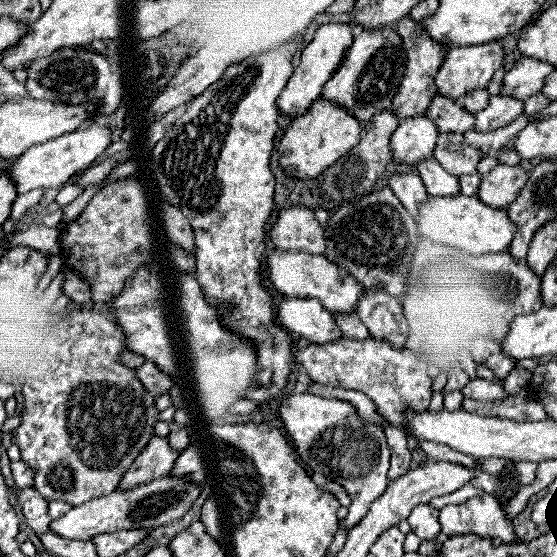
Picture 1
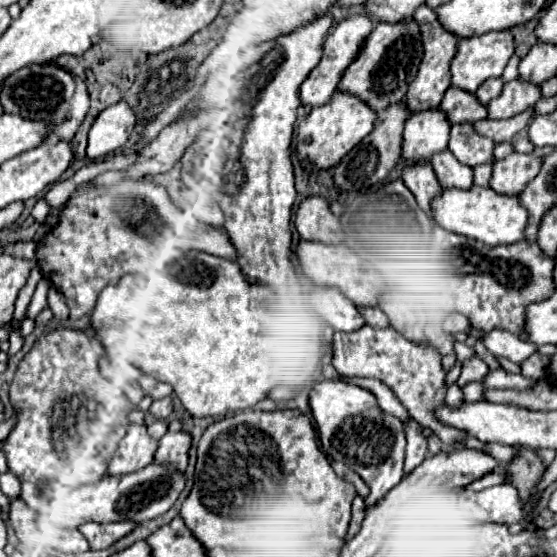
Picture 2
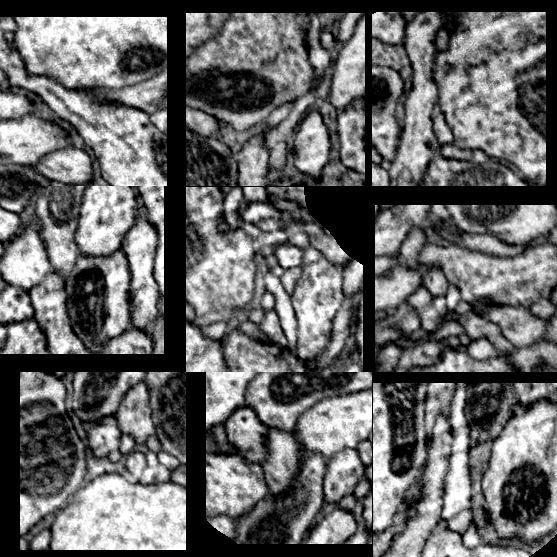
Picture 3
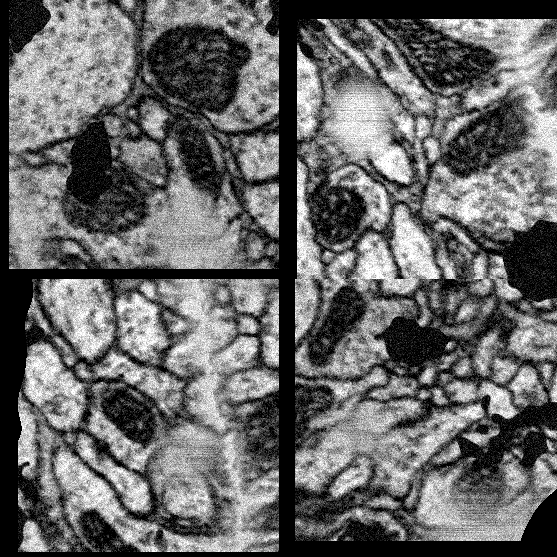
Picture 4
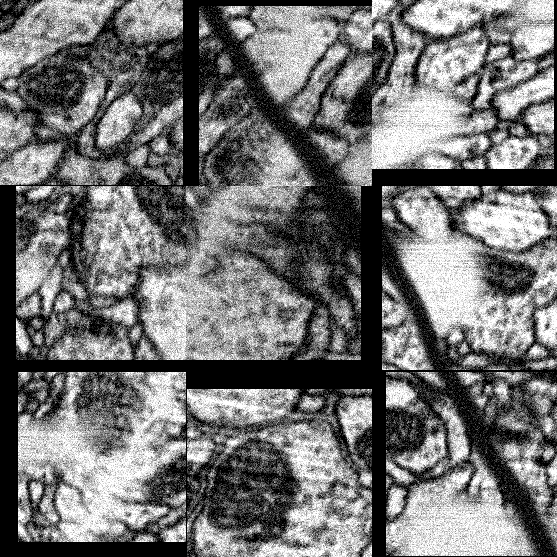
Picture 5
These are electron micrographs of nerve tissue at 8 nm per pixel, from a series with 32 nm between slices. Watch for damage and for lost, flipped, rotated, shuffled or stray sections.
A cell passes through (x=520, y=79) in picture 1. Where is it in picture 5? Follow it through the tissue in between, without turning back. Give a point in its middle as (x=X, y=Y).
(x=530, y=41)

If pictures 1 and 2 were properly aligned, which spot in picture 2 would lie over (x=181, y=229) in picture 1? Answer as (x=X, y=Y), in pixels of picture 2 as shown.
(x=213, y=214)

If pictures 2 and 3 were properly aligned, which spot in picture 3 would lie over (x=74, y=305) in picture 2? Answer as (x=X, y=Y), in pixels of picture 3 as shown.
(x=243, y=341)

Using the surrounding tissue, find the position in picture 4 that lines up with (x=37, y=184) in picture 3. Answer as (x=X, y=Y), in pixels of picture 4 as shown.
(x=266, y=463)

